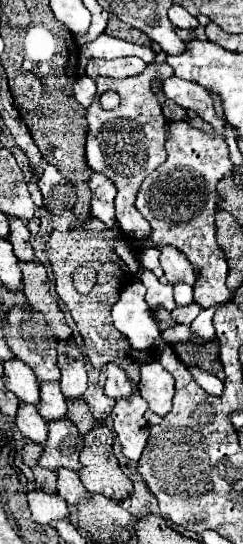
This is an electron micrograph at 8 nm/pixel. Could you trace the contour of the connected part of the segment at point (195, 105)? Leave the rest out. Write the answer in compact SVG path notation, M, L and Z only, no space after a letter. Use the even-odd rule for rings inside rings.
M173 75L173 77L169 77L169 79L163 81L163 93L169 99L173 99L179 107L191 109L203 121L209 121L215 131L219 131L219 133L225 131L225 125L221 123L221 117L215 113L213 101L211 101L207 89L201 87L199 83L185 81L185 79L179 79L179 77Z

